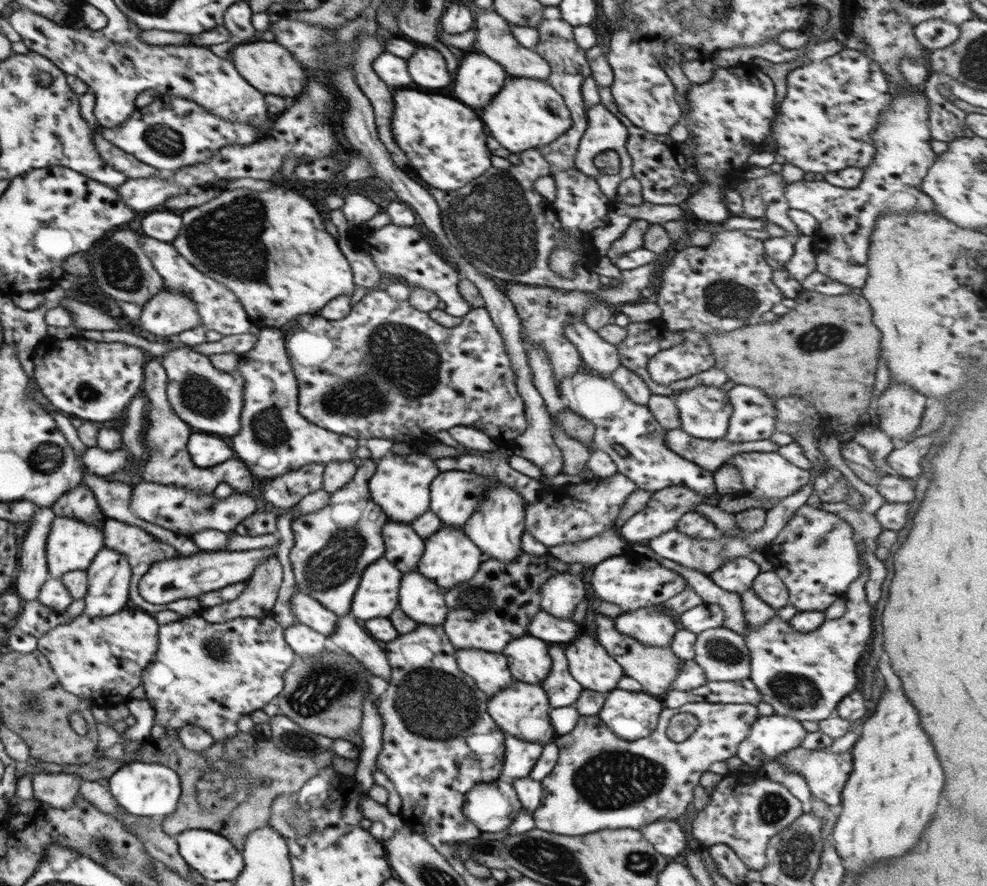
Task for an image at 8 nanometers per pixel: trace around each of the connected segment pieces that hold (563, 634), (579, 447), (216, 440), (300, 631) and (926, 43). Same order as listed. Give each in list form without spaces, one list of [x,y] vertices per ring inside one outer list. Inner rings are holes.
[[[545,611],[535,613],[527,630],[529,635],[557,646],[573,642],[580,633],[579,627],[569,619],[557,619]]]
[[[562,429],[552,431],[552,439],[562,456],[561,473],[570,475],[579,473],[588,459],[590,448],[577,439],[571,438]]]
[[[201,432],[190,433],[186,442],[186,451],[191,462],[199,468],[211,468],[232,457],[233,452],[219,437]]]
[[[295,622],[295,625],[289,625],[283,629],[283,636],[287,646],[301,658],[312,658],[321,654],[324,649],[325,637],[313,629]]]
[[[929,19],[917,23],[913,27],[913,32],[926,53],[953,44],[959,34],[956,24],[941,19]]]

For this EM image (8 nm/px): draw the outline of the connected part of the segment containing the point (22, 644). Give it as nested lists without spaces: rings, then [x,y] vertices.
[[[39,601],[23,602],[21,614],[10,624],[9,636],[6,644],[11,650],[25,654],[36,649],[36,639],[47,633],[47,630],[59,624],[69,624],[75,617],[66,615],[65,612],[57,613],[49,610]]]

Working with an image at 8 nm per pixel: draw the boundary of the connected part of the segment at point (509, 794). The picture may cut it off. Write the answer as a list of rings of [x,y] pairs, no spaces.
[[[497,778],[473,785],[464,794],[462,813],[480,833],[499,833],[509,827],[520,806],[510,783]]]

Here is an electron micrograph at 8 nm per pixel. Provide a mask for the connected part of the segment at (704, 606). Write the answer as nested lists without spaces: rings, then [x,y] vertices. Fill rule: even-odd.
[[[701,603],[679,614],[677,622],[681,629],[689,630],[693,634],[711,630],[713,628],[723,628],[725,624],[725,615],[717,604]]]

